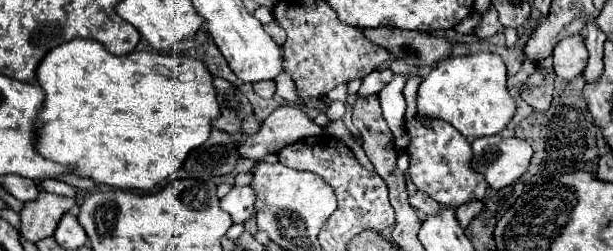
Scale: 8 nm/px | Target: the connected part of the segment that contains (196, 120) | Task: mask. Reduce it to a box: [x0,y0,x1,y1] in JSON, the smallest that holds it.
[37,39,221,191]

